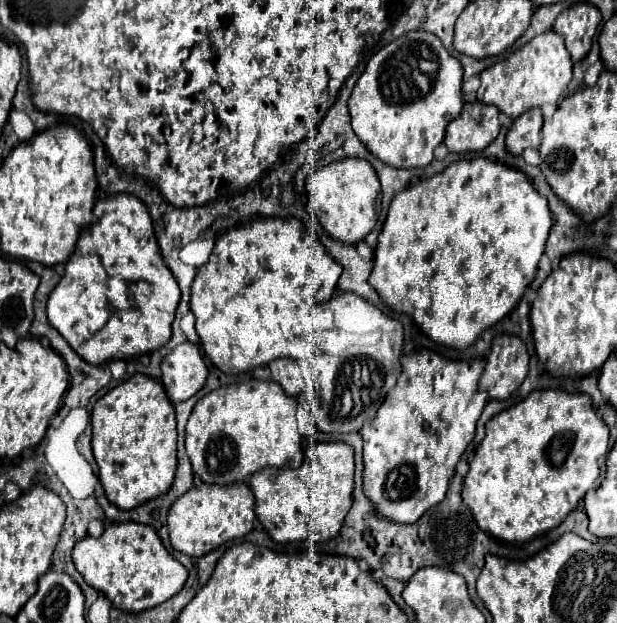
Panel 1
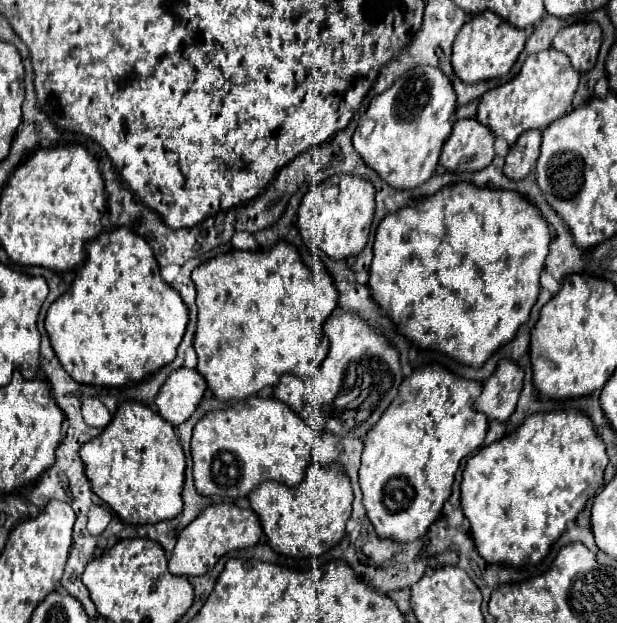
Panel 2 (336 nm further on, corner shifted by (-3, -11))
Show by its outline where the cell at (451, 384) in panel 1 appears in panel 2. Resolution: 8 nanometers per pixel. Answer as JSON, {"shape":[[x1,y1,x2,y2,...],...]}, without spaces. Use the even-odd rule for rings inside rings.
{"shape":[[424,365,404,378,400,396,376,428,368,430,358,482,364,494,362,504,380,538,418,540,440,516,460,460,486,438,488,418,472,408,480,392,478,382,468,382,441,365]]}

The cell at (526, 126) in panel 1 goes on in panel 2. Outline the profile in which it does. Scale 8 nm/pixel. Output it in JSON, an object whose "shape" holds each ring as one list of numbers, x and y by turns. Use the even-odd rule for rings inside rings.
{"shape":[[540,130,524,132,516,144,510,146,506,164,504,164,504,174,512,180,522,180,530,174,530,170,536,166,540,156]]}

